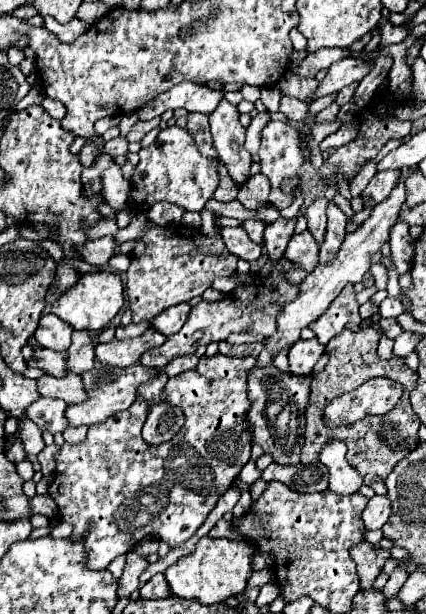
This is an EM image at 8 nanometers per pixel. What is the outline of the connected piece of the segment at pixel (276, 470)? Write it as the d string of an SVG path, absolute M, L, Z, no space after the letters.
M272 462L264 472L264 480L278 480L296 492L324 492L328 490L328 468L320 462L282 466Z

